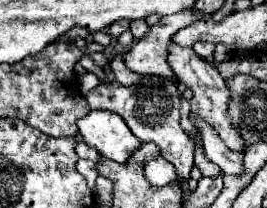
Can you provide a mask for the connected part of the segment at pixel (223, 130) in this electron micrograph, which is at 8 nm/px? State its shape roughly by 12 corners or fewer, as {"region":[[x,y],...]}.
{"region":[[170,42],[170,68],[194,92],[190,110],[228,148],[244,140],[226,114],[230,92],[212,62]]}

